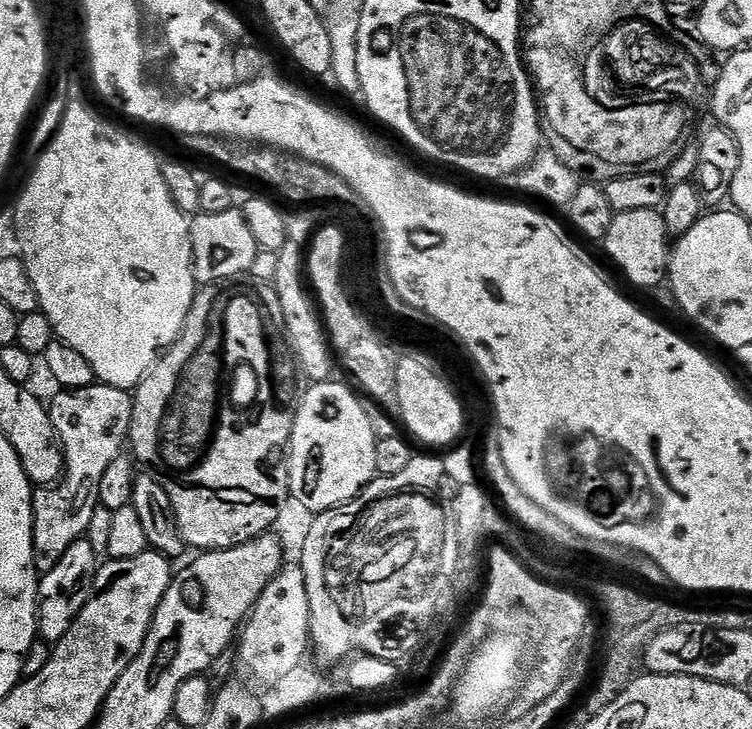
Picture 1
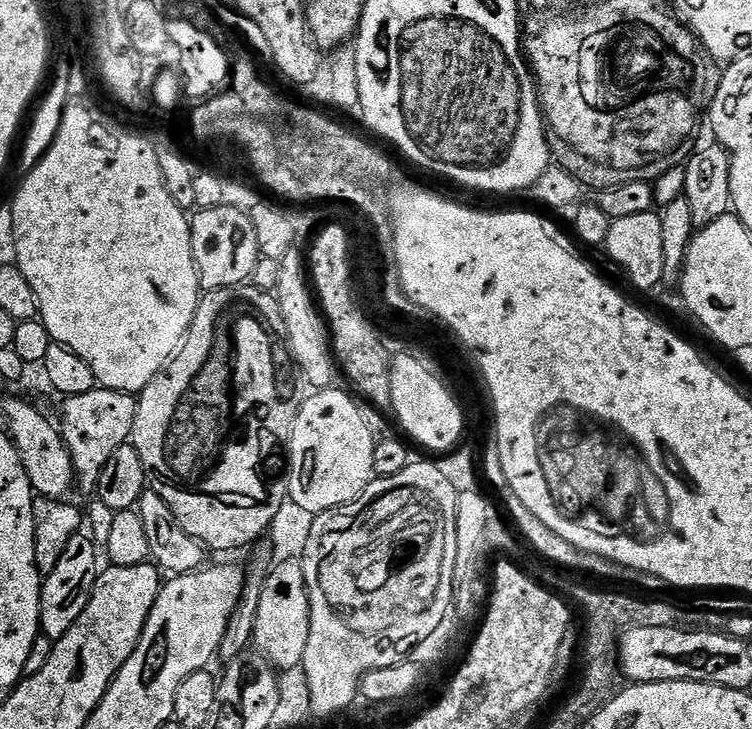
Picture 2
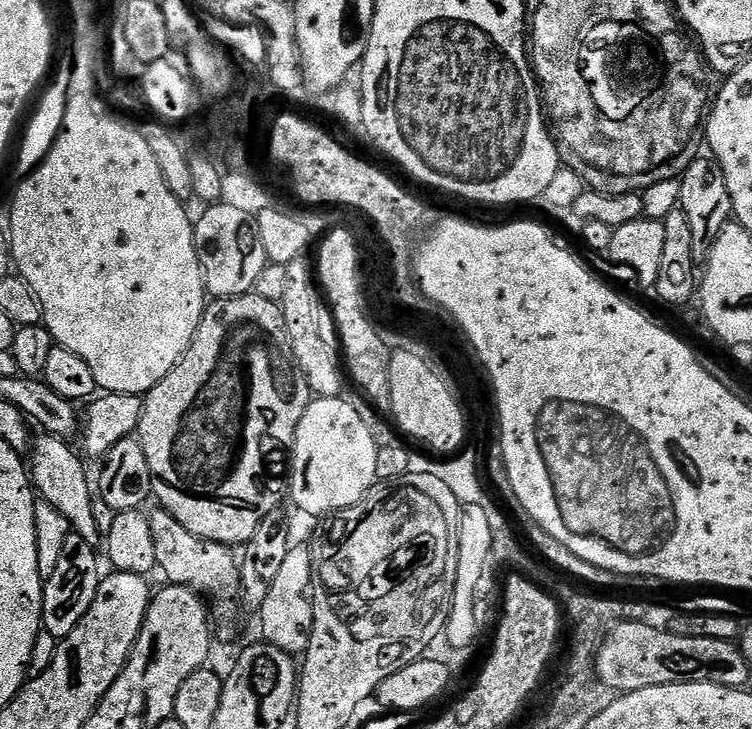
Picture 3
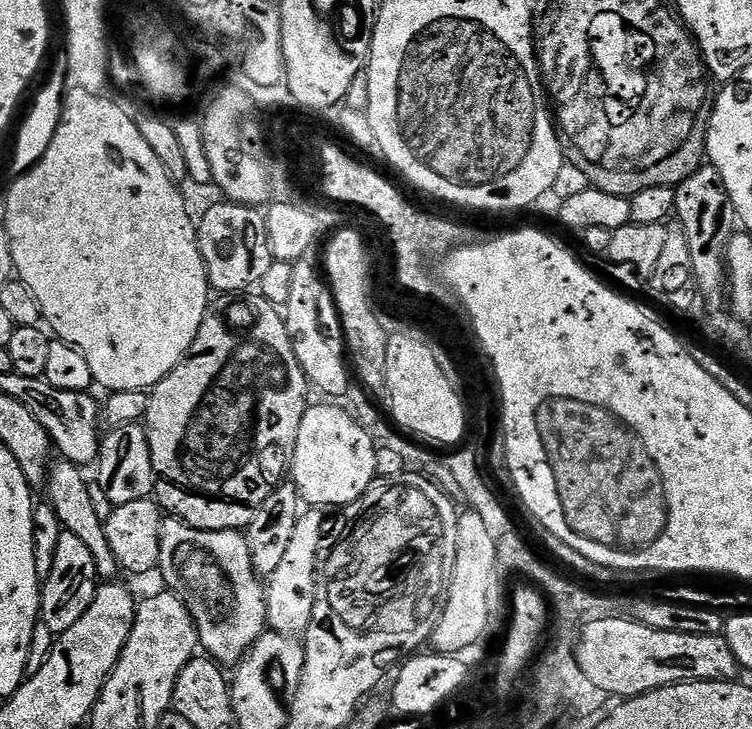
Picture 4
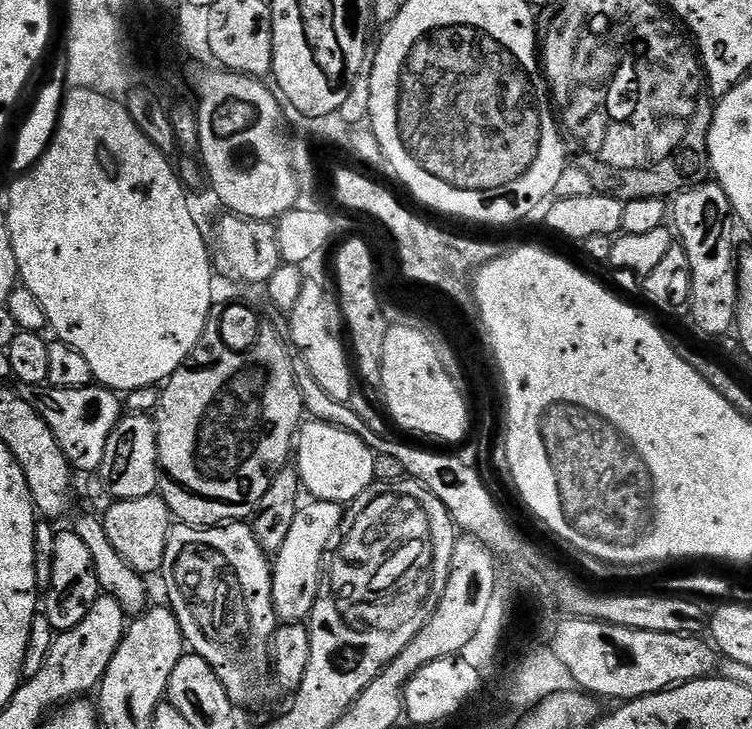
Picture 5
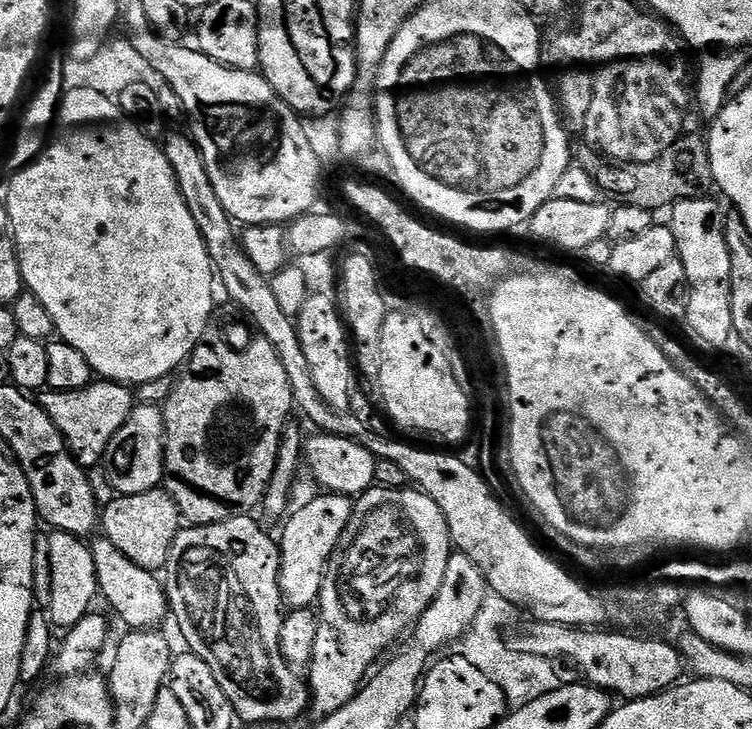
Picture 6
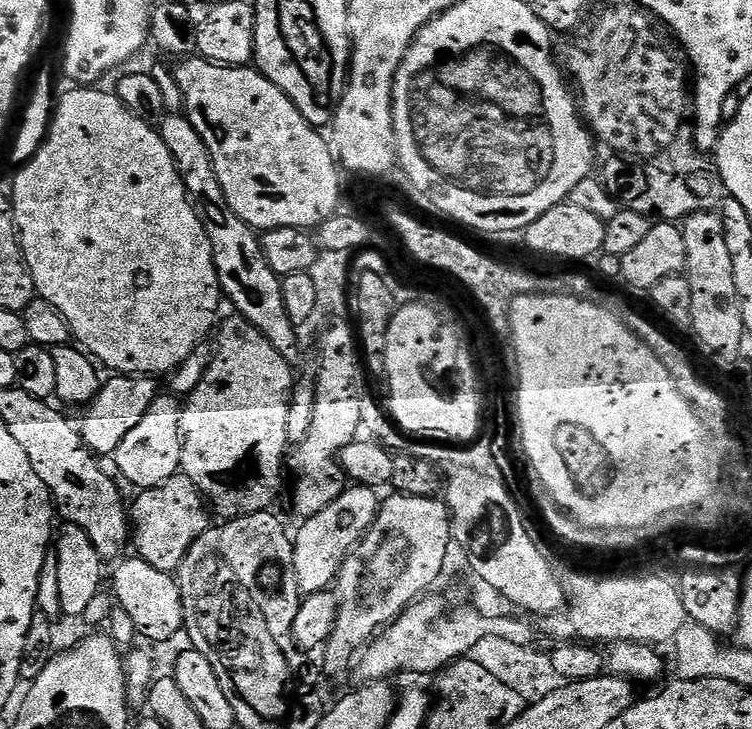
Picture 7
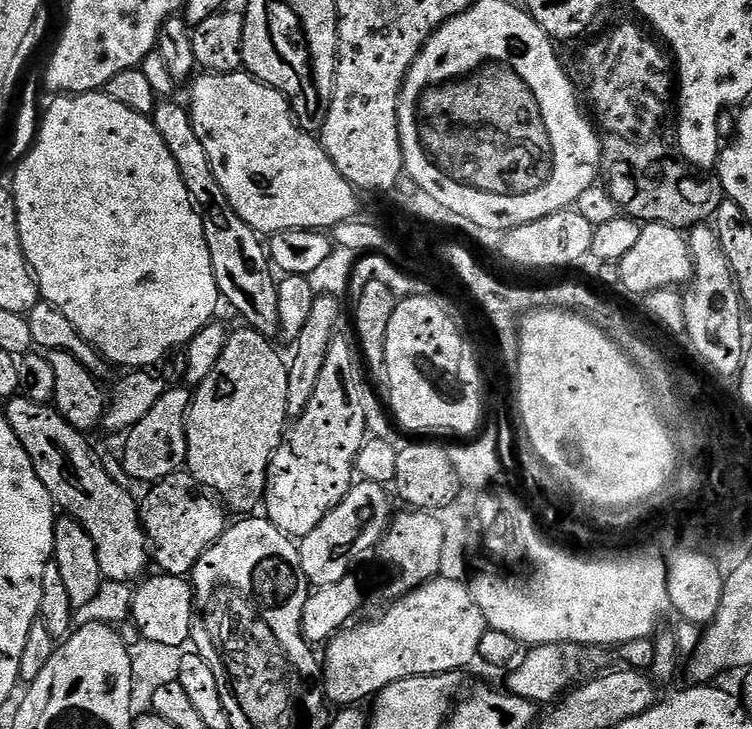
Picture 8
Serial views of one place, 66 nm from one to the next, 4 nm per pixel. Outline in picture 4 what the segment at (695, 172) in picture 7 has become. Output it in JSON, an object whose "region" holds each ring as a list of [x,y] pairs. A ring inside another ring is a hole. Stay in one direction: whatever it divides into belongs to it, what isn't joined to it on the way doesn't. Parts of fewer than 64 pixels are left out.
{"region":[[[711,99],[702,102],[702,106],[698,110],[698,118],[694,122],[694,130],[690,130],[690,138],[686,138],[686,142],[682,142],[678,146],[678,150],[674,150],[674,154],[670,154],[670,158],[662,158],[662,162],[658,162],[658,166],[650,166],[641,172],[606,170],[594,162],[590,162],[590,158],[586,158],[578,149],[573,147],[567,149],[567,163],[578,166],[578,170],[582,170],[582,174],[586,174],[589,185],[602,190],[602,194],[614,194],[615,196],[631,198],[640,191],[650,190],[651,187],[676,189],[682,182],[686,182],[686,178],[690,178],[690,174],[694,174],[699,168],[705,167],[708,150],[708,123],[712,117],[712,105],[713,101]]]}

